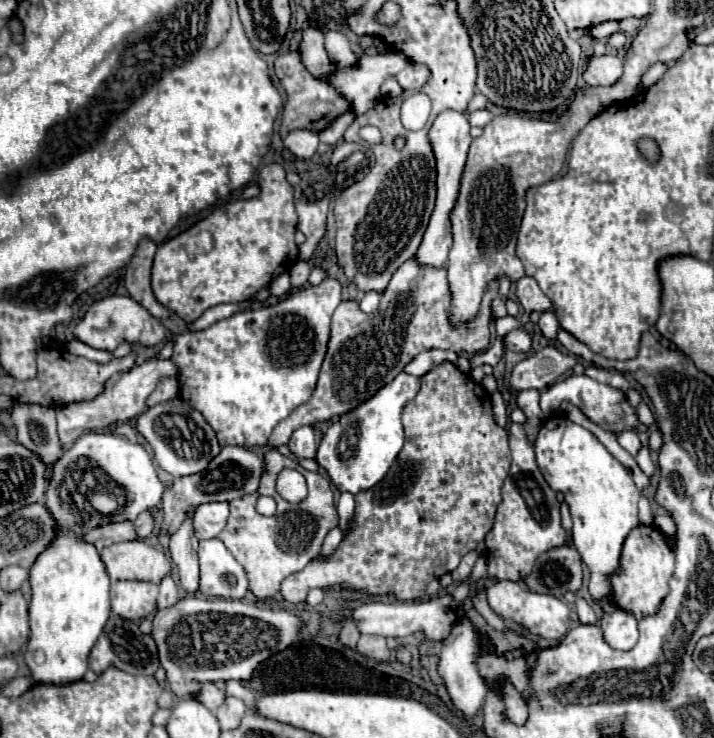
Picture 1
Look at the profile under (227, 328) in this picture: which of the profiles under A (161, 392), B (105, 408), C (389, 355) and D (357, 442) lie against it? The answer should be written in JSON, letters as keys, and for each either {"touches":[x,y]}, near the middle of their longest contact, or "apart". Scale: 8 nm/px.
{"A":{"touches":[178,386]},"B":{"touches":[177,365]},"C":{"touches":[317,377]},"D":"apart"}

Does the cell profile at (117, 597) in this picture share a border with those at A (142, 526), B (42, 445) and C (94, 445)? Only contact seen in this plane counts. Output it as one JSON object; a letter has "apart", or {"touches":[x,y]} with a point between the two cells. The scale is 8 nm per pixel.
{"A":"apart","B":"apart","C":{"touches":[110,598]}}

